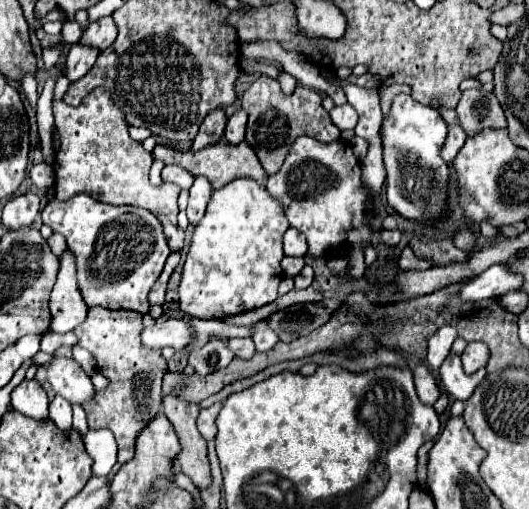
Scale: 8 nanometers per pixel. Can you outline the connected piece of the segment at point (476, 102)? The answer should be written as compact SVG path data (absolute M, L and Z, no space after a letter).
M468 89L462 93L462 99L456 107L462 129L468 135L478 133L484 127L506 127L504 109L498 103L494 93L480 89Z

